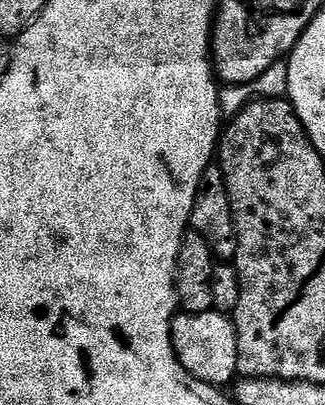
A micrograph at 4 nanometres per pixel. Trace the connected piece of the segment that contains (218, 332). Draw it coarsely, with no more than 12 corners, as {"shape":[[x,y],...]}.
{"shape":[[224,313],[176,315],[171,341],[190,376],[230,385],[237,334]]}

